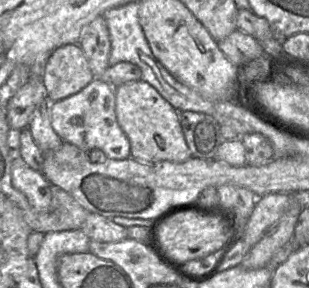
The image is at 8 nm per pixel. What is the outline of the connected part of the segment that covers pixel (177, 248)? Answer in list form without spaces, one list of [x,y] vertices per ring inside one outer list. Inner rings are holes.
[[[194,211],[176,213],[165,219],[157,228],[155,243],[169,262],[184,266],[186,261],[213,253],[224,244],[227,228],[220,217],[207,217]]]

